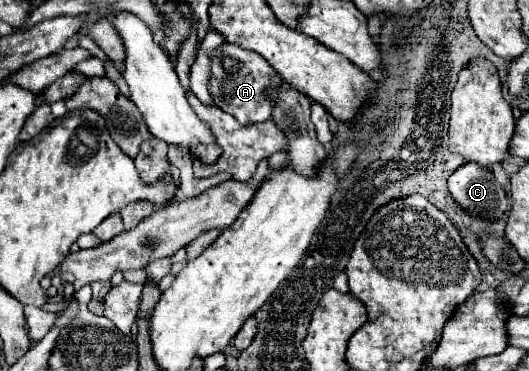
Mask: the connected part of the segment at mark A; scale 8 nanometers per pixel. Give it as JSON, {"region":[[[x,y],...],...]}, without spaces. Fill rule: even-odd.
{"region":[[[226,43],[218,53],[212,55],[212,79],[210,79],[210,95],[212,101],[226,113],[234,115],[242,125],[250,123],[260,123],[270,119],[270,99],[266,95],[266,87],[270,85],[280,85],[282,79],[278,73],[268,65],[268,61],[254,53],[240,49],[232,43]]]}

